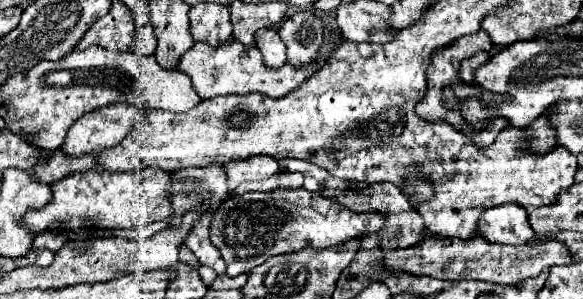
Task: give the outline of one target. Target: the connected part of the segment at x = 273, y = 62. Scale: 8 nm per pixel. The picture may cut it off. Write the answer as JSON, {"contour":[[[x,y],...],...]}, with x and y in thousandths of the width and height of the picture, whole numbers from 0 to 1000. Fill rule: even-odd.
{"contour":[[[446,94],[439,107],[439,161],[446,167],[456,221],[480,227],[491,214],[491,147],[470,94]]]}

